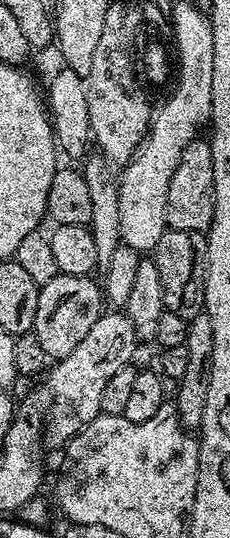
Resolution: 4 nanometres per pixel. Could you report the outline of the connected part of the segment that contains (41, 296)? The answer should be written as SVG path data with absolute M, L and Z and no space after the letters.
M57 274L38 291L36 300L36 320L32 333L40 340L44 352L52 360L68 356L88 336L92 324L104 313L104 295L101 285L90 276Z

